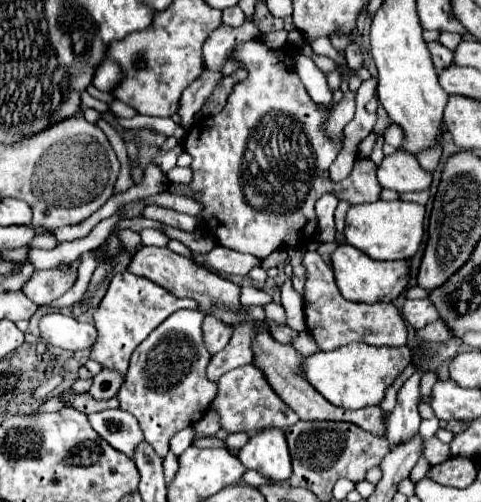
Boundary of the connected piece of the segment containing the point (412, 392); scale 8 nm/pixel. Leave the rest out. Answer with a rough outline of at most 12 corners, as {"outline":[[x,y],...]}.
{"outline":[[419,373],[399,391],[387,419],[387,441],[397,447],[419,431]]}

